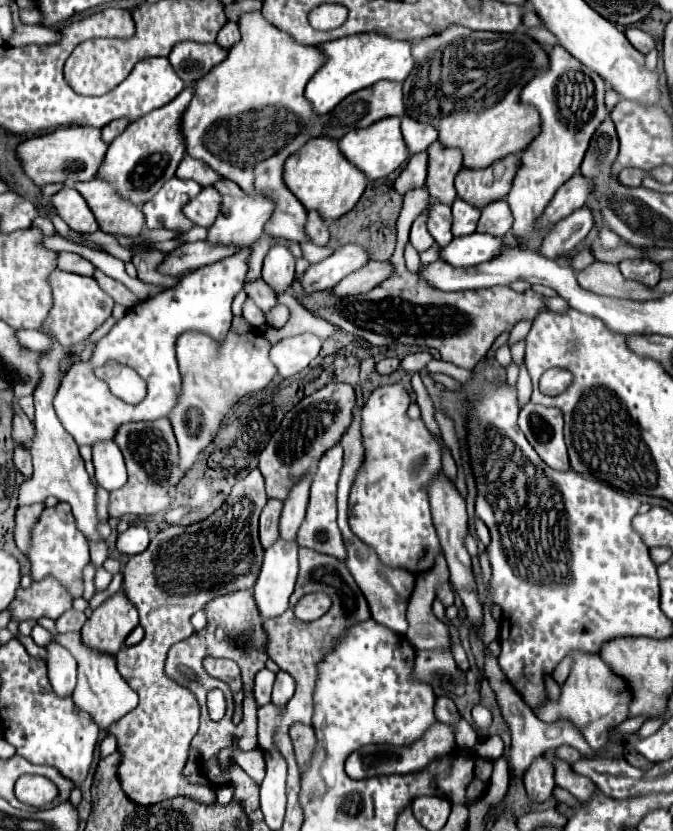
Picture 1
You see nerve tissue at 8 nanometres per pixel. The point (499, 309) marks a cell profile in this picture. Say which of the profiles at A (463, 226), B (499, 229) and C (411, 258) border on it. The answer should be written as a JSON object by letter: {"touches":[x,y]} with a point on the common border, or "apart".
{"A":"apart","B":"apart","C":{"touches":[408,270]}}

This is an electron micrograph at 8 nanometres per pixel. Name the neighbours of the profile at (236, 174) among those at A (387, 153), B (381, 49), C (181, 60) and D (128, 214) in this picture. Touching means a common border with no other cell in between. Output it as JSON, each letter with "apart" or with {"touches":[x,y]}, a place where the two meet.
{"A":{"touches":[371,123]},"B":{"touches":[346,96]},"C":{"touches":[212,68]},"D":"apart"}

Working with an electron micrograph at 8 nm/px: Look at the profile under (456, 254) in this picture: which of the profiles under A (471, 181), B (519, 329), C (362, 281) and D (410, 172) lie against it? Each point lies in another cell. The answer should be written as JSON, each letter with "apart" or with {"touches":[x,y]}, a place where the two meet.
{"A":"apart","B":"apart","C":"apart","D":"apart"}

